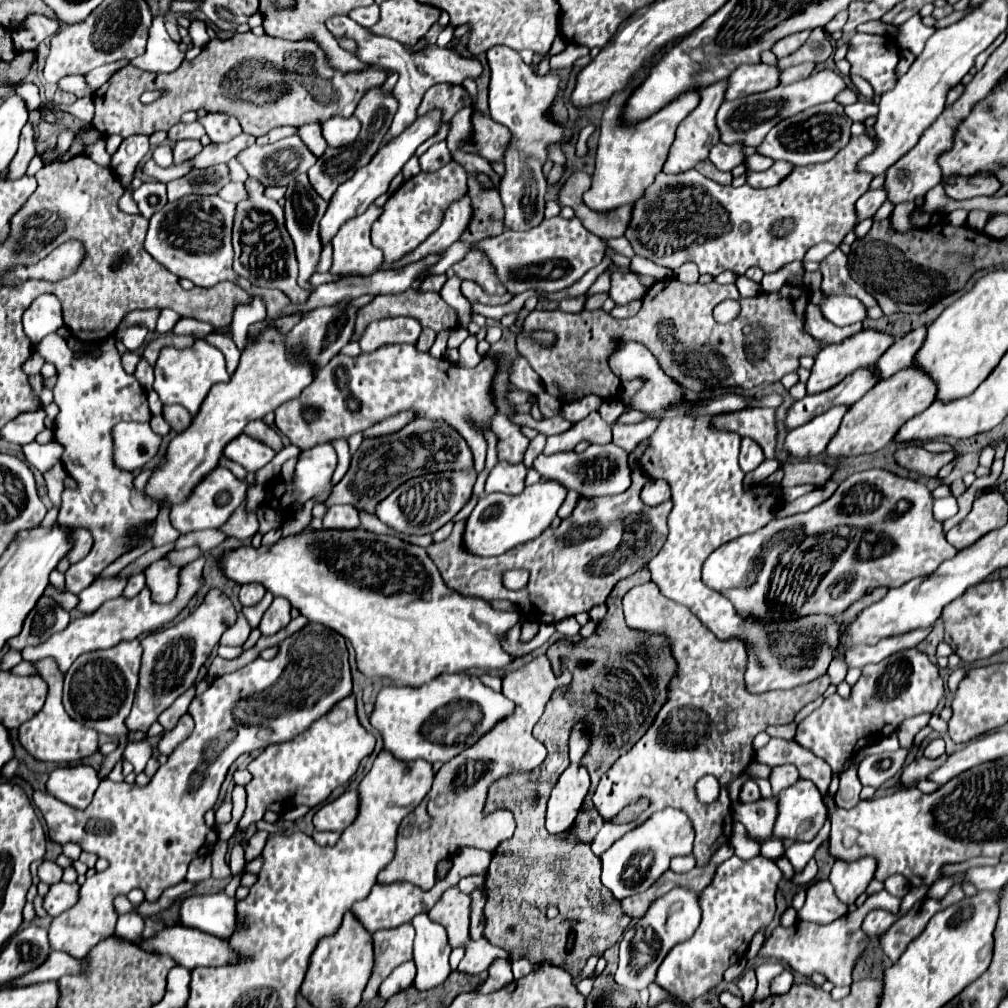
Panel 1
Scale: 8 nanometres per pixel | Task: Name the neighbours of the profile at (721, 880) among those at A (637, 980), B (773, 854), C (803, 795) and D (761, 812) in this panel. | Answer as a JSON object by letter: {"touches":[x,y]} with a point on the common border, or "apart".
{"A":{"touches":[682,941]},"B":{"touches":[767,858]},"C":"apart","D":"apart"}

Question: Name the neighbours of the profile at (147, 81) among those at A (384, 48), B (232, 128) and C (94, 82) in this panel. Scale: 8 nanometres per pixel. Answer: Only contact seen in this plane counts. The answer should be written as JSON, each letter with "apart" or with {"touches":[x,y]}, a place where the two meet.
{"A":{"touches":[376,65]},"B":{"touches":[229,115]},"C":{"touches":[111,76]}}

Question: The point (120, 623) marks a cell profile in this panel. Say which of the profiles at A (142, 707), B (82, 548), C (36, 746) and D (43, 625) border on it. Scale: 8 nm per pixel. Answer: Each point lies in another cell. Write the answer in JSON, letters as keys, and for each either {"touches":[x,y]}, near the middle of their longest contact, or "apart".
{"A":{"touches":[156,630]},"B":"apart","C":{"touches":[55,664]},"D":{"touches":[46,639]}}

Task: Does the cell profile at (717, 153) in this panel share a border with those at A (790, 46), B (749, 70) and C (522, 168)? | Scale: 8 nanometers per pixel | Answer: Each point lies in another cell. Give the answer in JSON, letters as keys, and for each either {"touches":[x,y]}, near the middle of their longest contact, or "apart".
{"A":"apart","B":"apart","C":"apart"}

